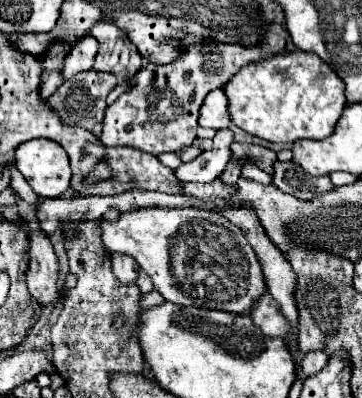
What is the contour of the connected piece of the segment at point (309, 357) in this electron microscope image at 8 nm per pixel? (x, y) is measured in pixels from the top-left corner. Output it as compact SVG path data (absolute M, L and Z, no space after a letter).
M322 351L305 354L301 361L303 375L310 377L318 373L320 368L328 363L328 360L329 356Z

